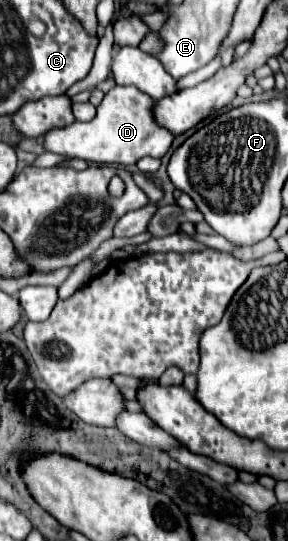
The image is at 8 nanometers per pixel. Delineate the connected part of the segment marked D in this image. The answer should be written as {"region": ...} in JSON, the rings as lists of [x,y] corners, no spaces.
{"region":[[[115,86],[105,94],[103,102],[97,106],[97,116],[91,122],[73,122],[65,128],[49,130],[43,136],[43,148],[59,156],[81,158],[89,164],[129,166],[145,156],[163,158],[171,148],[173,134],[153,122],[153,104],[155,102],[135,86]]]}

